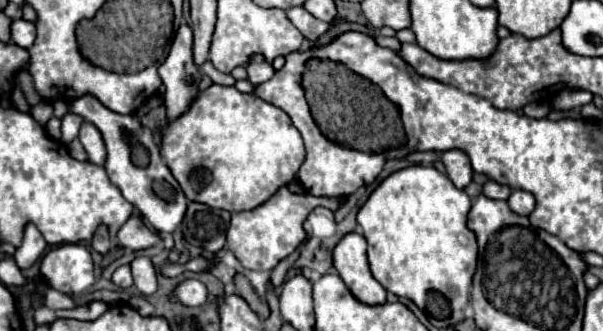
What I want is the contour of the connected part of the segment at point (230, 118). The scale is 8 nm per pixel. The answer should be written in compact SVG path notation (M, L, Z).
M211 84L201 92L201 96L197 96L197 100L193 100L193 104L189 104L189 112L185 112L185 116L177 116L173 124L163 124L159 134L161 156L183 188L187 200L203 202L211 208L229 212L253 210L261 206L281 186L287 186L295 178L299 166L305 160L301 134L297 128L293 128L289 116L281 108L257 98L255 94L239 92L235 86Z

